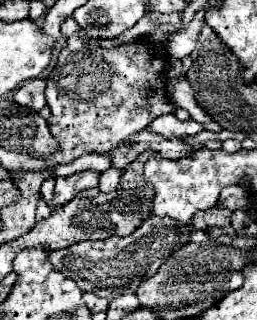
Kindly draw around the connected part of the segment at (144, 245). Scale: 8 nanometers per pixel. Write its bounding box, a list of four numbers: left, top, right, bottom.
[49,208,231,300]

